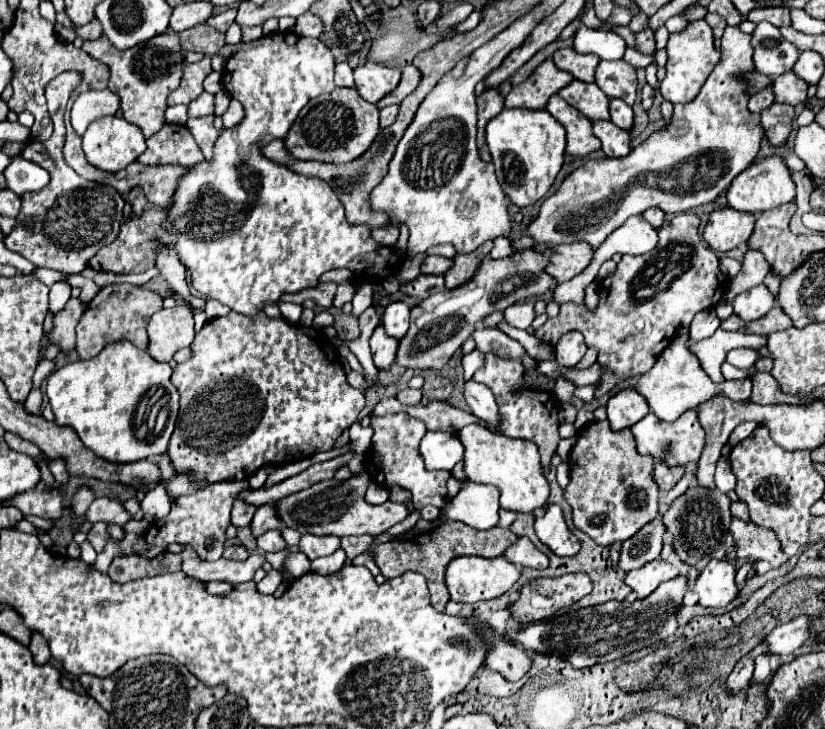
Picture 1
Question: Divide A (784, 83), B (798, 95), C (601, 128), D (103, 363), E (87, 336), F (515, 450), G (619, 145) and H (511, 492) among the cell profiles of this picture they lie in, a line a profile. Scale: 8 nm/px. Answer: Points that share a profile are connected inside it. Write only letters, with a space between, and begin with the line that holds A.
A B
C G
D
E
F H

